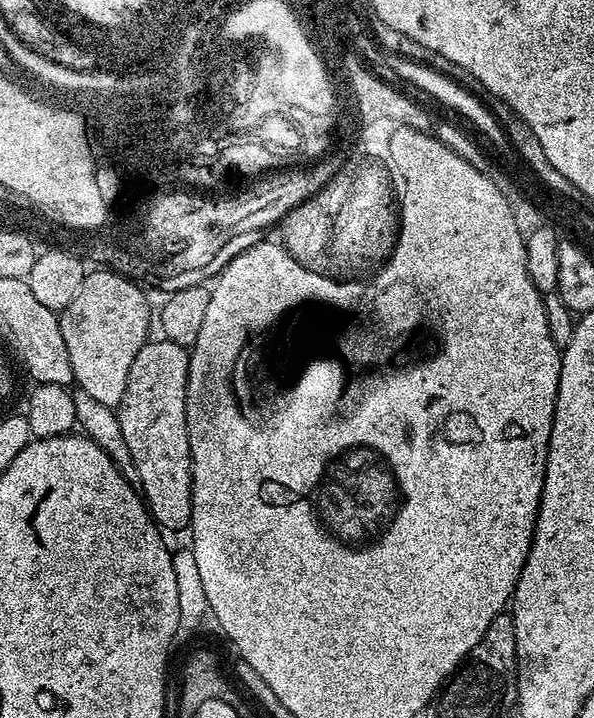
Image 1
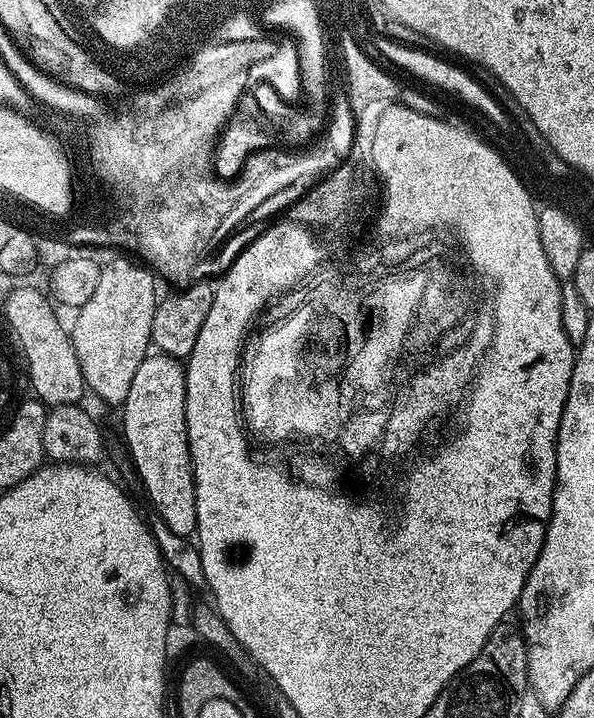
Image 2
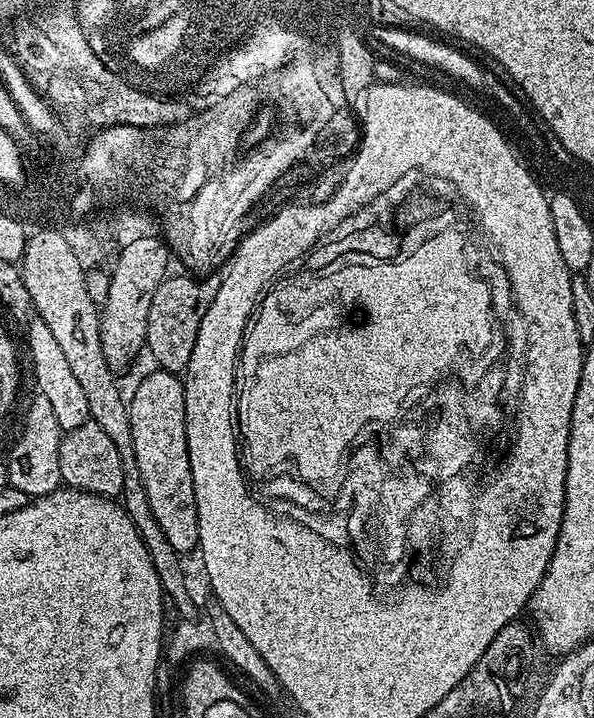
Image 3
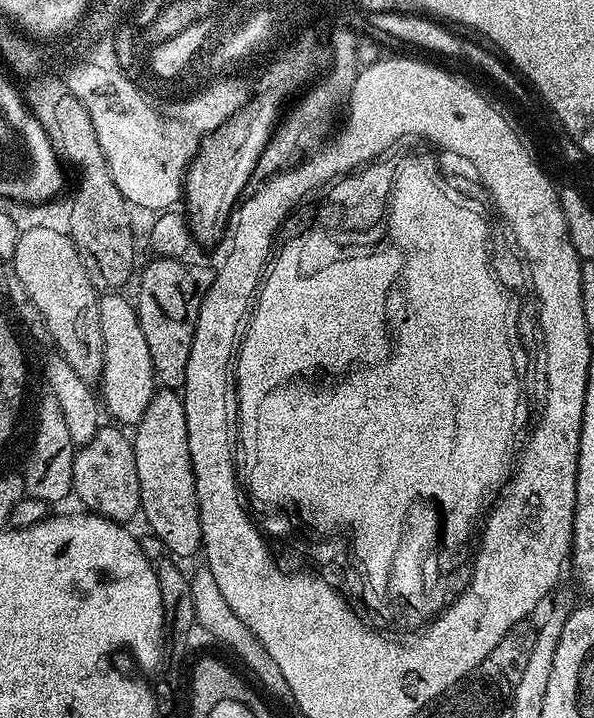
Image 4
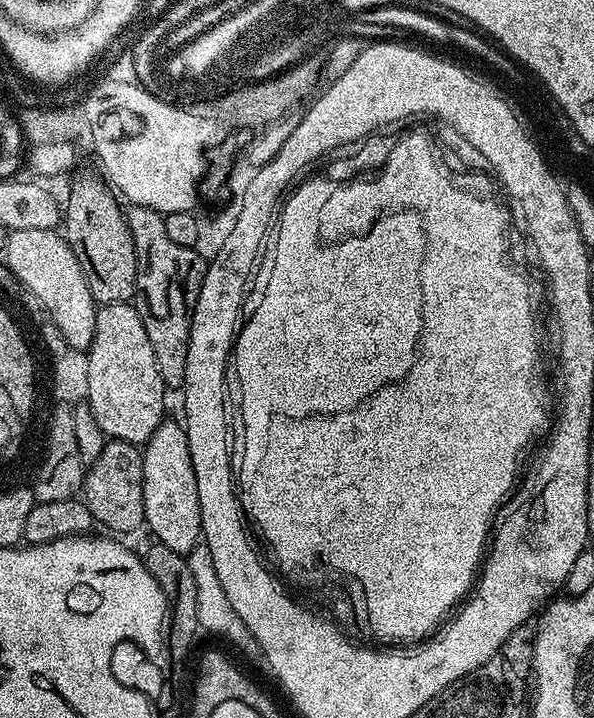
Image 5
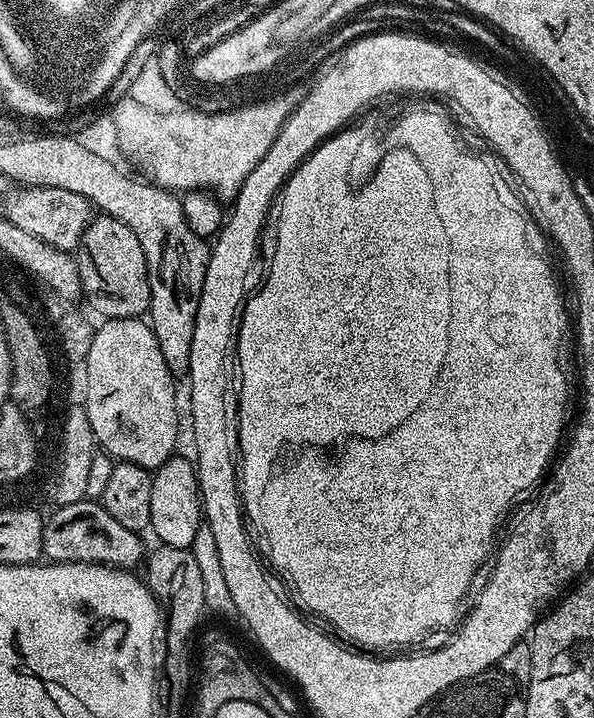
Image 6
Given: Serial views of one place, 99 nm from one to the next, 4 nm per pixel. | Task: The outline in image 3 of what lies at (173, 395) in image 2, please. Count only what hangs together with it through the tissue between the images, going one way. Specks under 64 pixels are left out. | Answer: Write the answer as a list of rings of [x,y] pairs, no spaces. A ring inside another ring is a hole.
[[[152,370],[136,384],[136,389],[127,397],[130,430],[133,431],[134,456],[142,486],[153,510],[159,529],[166,534],[167,541],[179,554],[195,553],[200,547],[198,538],[198,502],[194,498],[194,478],[190,470],[190,454],[186,442],[186,398],[183,379],[175,372]]]

